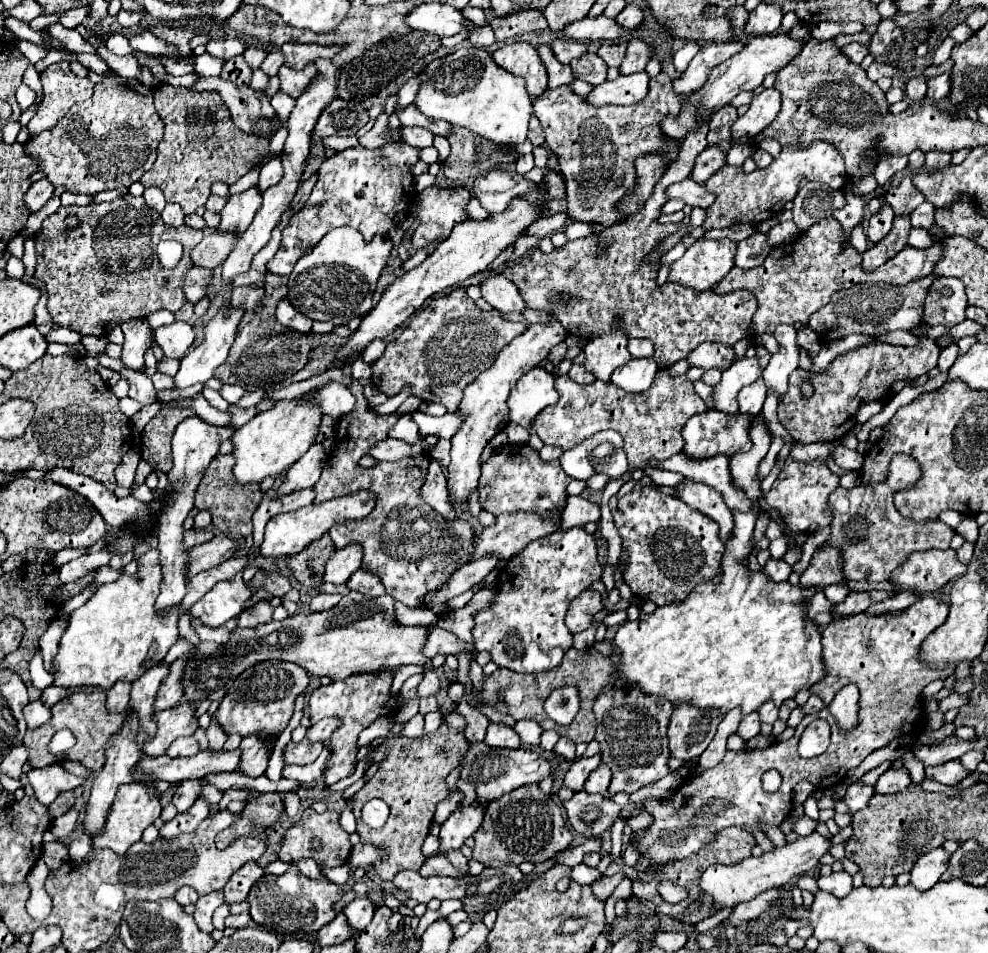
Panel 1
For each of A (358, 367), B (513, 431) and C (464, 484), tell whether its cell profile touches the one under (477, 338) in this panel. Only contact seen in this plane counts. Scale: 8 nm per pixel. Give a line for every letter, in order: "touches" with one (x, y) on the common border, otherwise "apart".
A: touches (371, 374)
B: apart
C: touches (487, 368)

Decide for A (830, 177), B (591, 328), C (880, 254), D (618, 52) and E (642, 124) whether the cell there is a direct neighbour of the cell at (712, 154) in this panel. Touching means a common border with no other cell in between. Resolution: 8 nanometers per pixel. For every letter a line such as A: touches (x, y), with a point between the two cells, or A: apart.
A: touches (715, 172)
B: touches (696, 160)
C: apart
D: apart
E: apart

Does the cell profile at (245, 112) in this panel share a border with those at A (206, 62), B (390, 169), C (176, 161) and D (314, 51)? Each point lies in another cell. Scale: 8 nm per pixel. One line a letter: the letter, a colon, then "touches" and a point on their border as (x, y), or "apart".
A: touches (207, 75)
B: apart
C: touches (227, 106)
D: apart

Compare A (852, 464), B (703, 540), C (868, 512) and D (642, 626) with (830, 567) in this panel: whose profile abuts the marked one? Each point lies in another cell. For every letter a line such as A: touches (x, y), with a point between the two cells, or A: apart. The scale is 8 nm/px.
A: apart
B: apart
C: touches (842, 558)
D: touches (809, 586)

